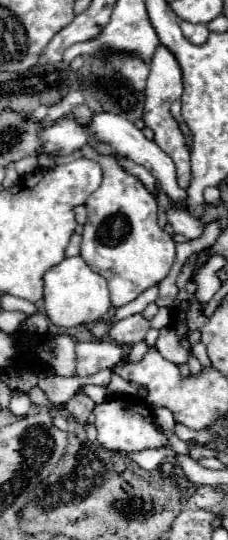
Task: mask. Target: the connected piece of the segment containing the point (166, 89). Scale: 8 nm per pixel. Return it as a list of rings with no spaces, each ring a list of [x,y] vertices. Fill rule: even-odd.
[[[159,46],[153,60],[151,60],[151,74],[147,78],[147,88],[145,88],[145,108],[143,108],[143,122],[153,130],[155,134],[155,142],[157,146],[171,156],[171,160],[175,162],[175,168],[177,168],[177,184],[181,188],[189,188],[191,184],[191,160],[189,160],[189,148],[187,148],[187,140],[185,140],[185,134],[179,126],[179,122],[173,118],[171,114],[171,104],[181,98],[183,94],[183,80],[181,80],[181,68],[175,60],[175,56],[165,48],[165,46]]]

